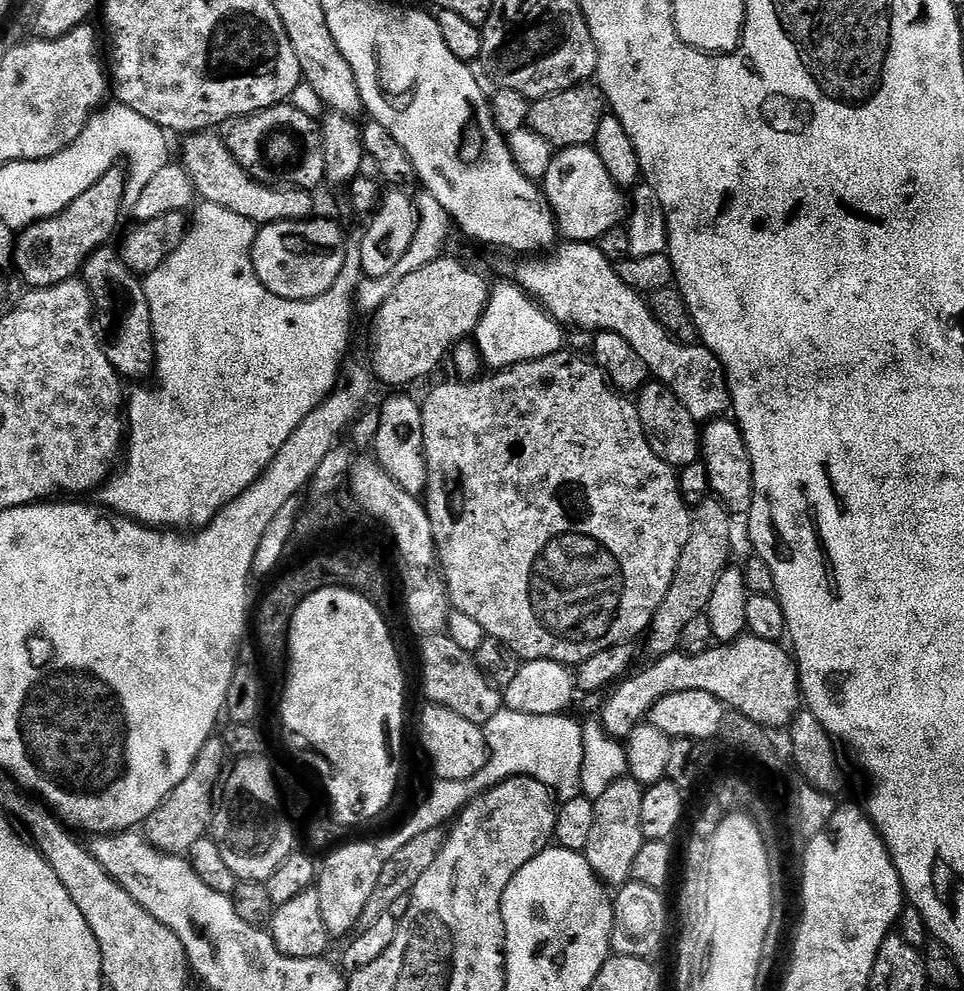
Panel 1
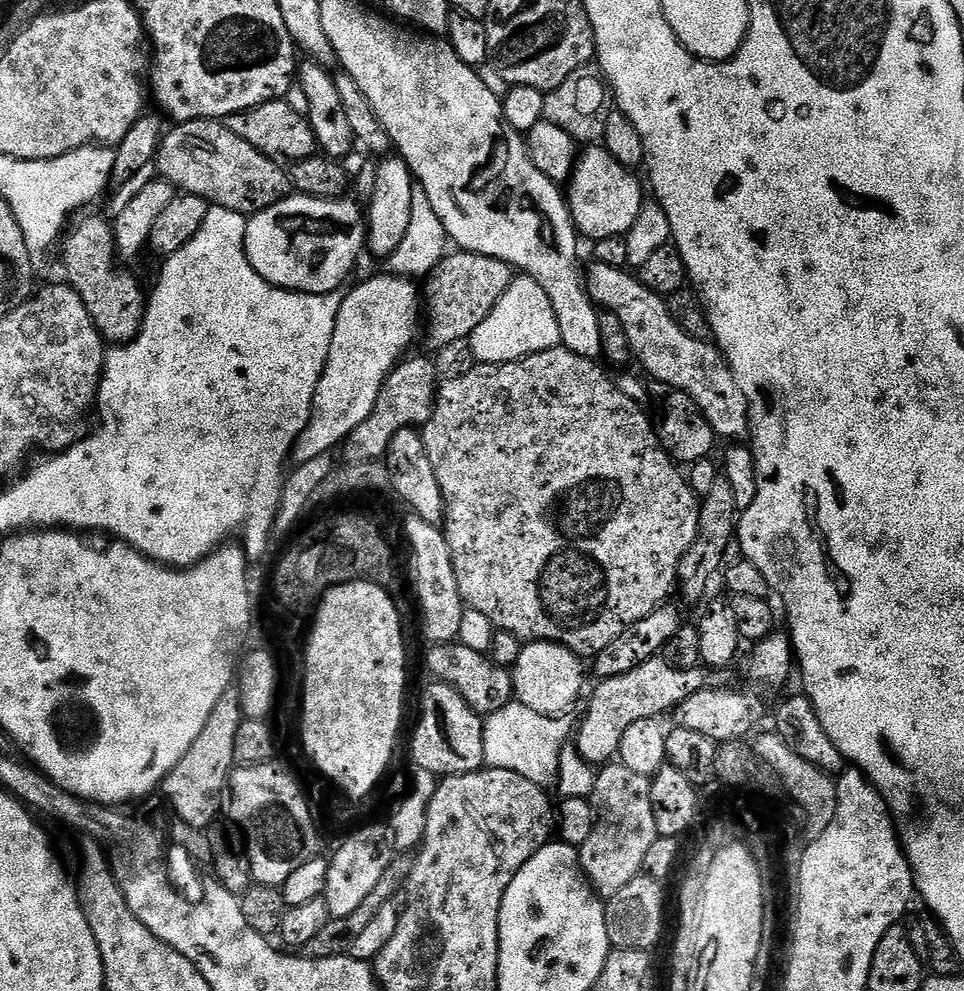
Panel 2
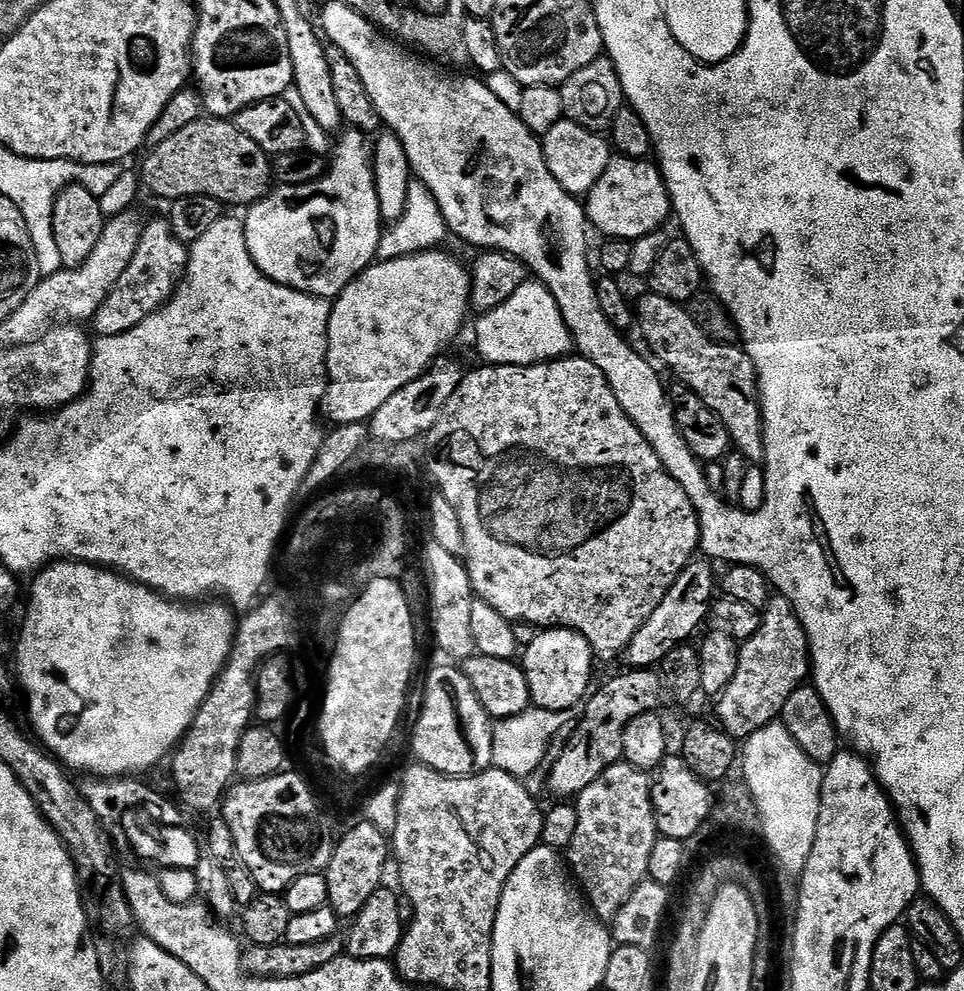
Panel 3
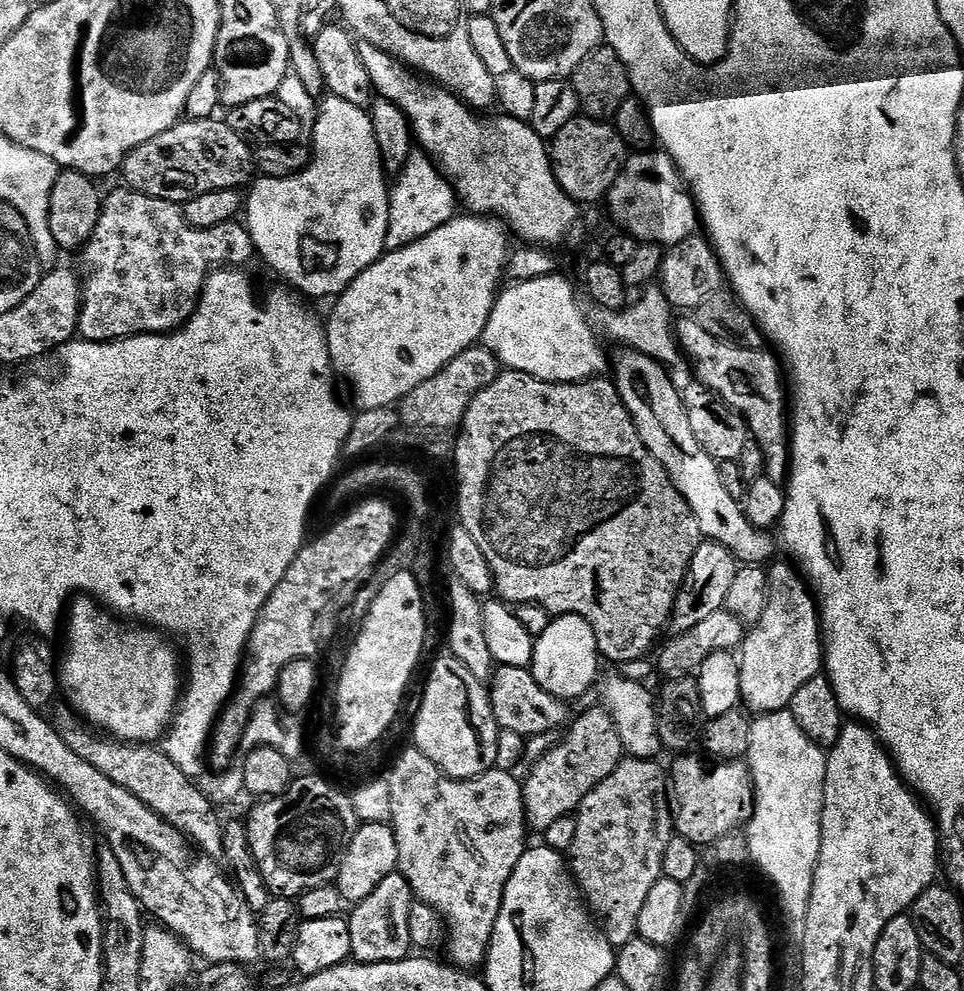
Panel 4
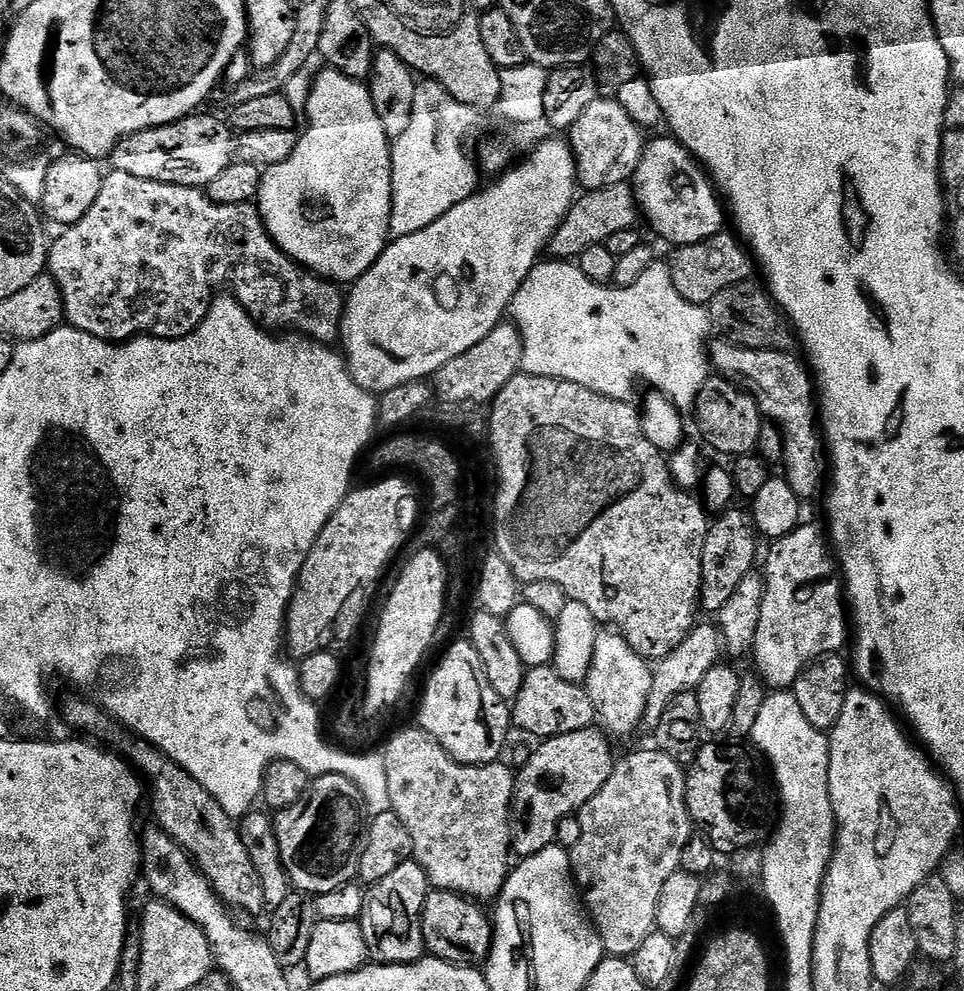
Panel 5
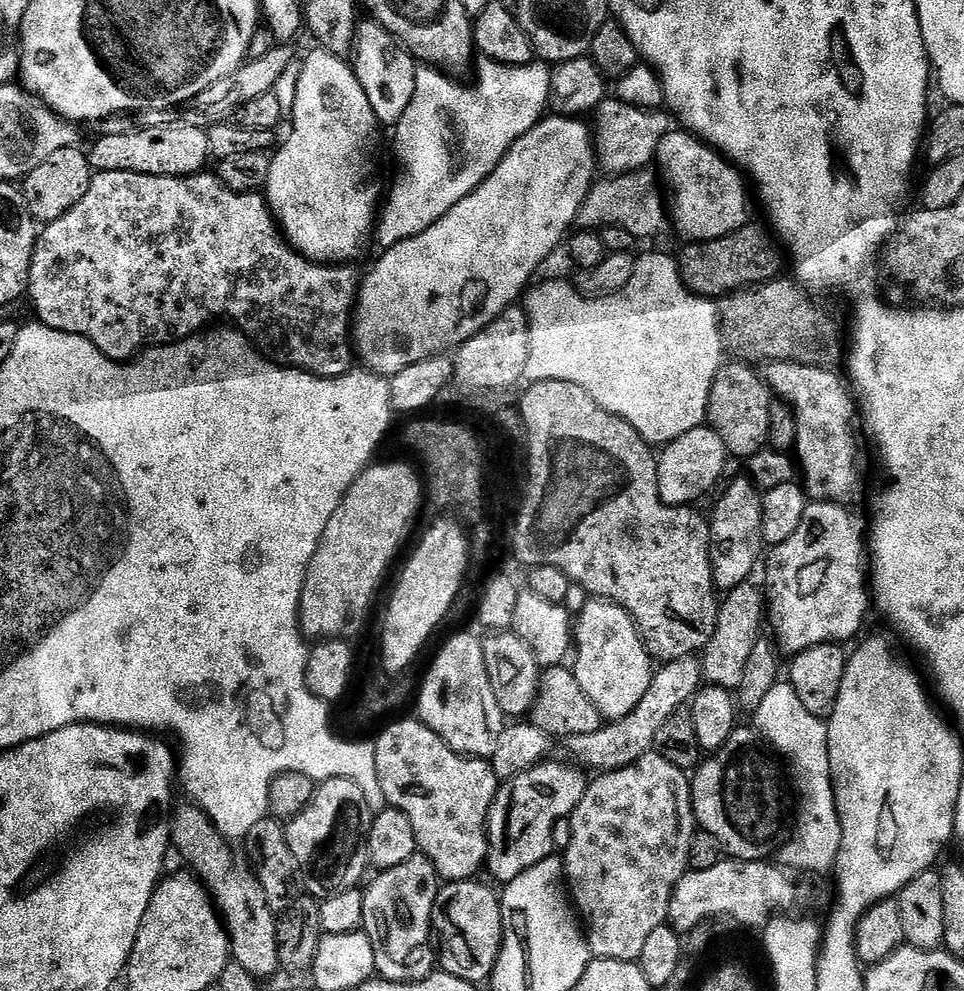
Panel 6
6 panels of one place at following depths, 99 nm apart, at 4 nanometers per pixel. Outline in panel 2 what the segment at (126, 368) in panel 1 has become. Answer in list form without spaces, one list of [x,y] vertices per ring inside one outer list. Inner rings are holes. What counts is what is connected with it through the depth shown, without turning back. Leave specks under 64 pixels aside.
[[[88,216],[74,224],[62,240],[67,283],[82,298],[94,326],[100,331],[101,341],[112,346],[129,344],[140,333],[144,321],[146,288],[144,292],[143,286],[126,269],[116,268],[116,233],[109,221],[107,224],[100,216]]]

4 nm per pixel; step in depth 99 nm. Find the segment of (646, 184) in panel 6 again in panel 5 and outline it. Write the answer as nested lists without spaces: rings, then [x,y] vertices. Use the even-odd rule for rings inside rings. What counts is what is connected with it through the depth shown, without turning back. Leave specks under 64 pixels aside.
[[[625,182],[585,191],[573,203],[572,209],[568,211],[566,218],[558,226],[556,233],[552,235],[548,242],[547,251],[552,252],[551,255],[557,260],[575,261],[586,250],[590,250],[590,246],[607,245],[611,236],[616,236],[619,232],[634,227],[636,216],[638,220],[636,193],[631,183]]]

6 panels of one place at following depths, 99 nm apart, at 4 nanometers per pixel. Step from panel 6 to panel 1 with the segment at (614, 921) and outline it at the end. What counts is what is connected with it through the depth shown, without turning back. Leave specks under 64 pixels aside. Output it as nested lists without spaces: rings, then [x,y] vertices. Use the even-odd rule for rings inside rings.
[[[618,779],[606,787],[603,795],[594,801],[594,826],[583,853],[596,877],[605,885],[623,886],[632,880],[634,858],[638,858],[638,850],[642,850],[645,841],[642,834],[644,790],[645,785],[634,779]]]

